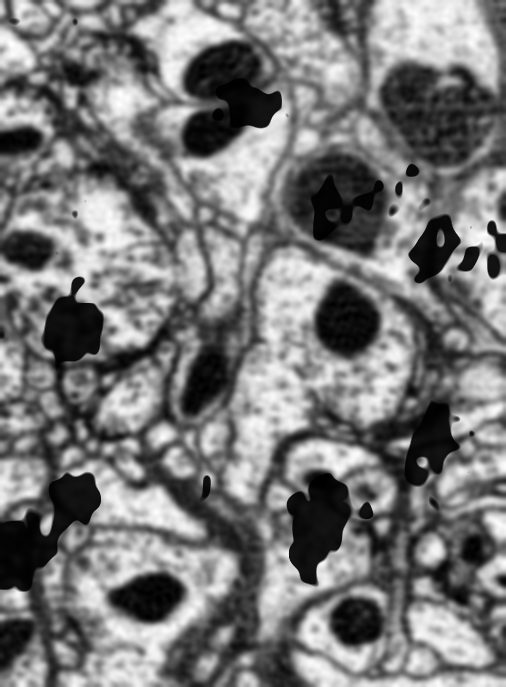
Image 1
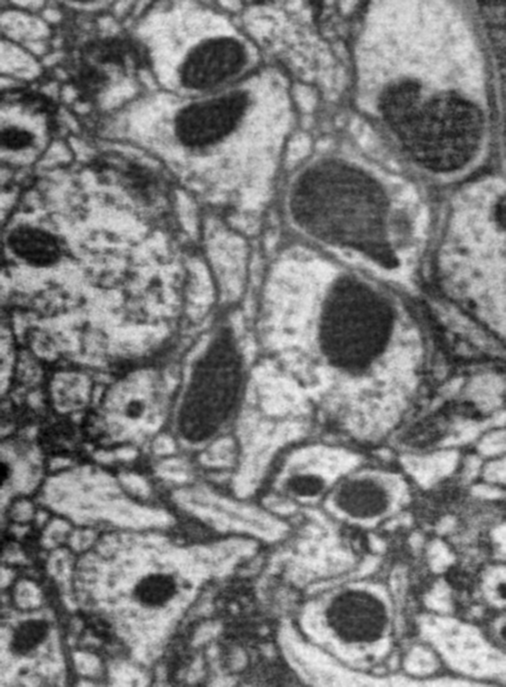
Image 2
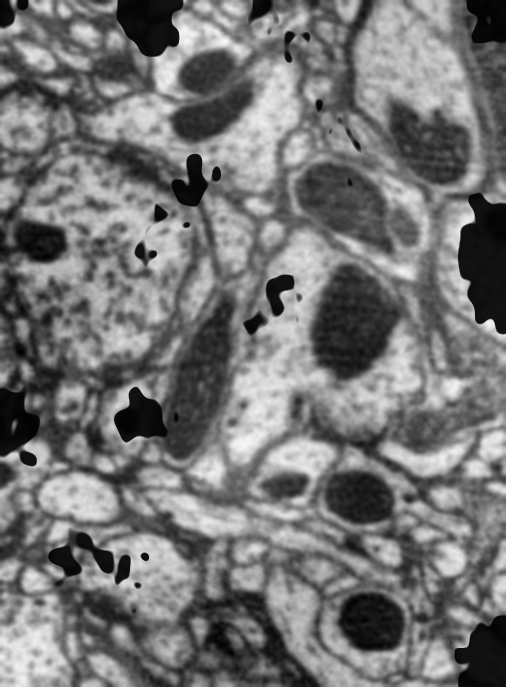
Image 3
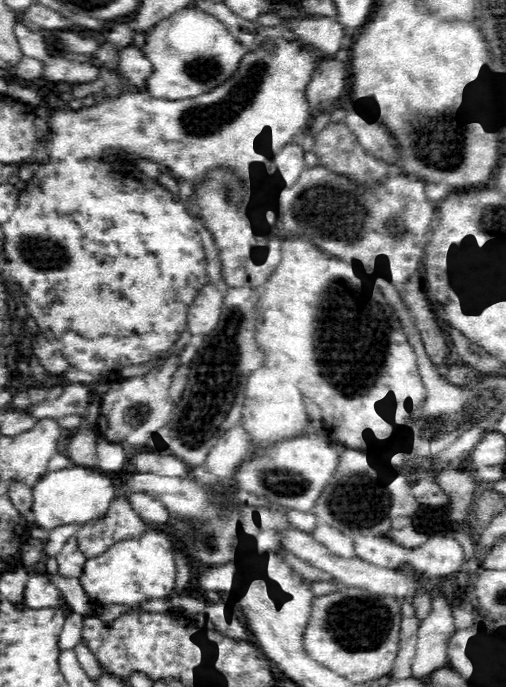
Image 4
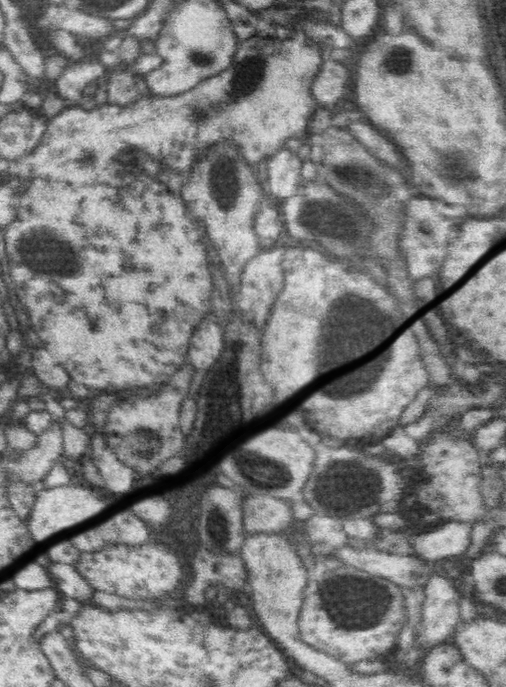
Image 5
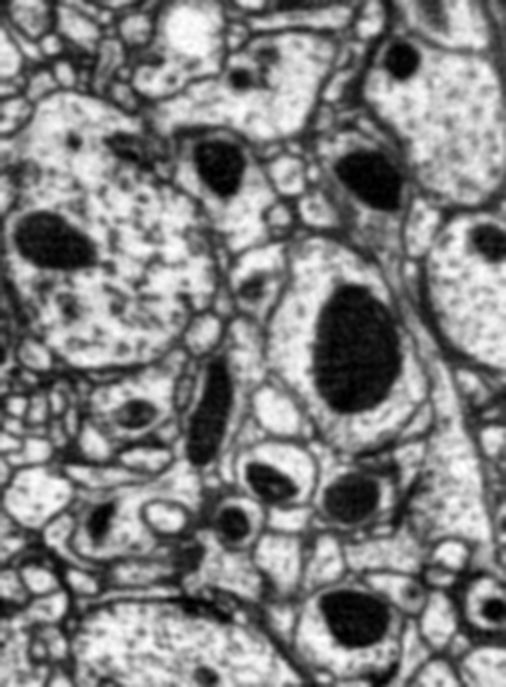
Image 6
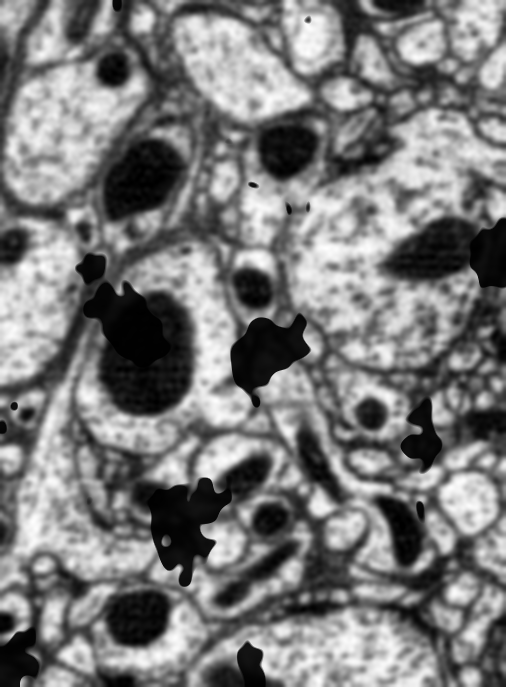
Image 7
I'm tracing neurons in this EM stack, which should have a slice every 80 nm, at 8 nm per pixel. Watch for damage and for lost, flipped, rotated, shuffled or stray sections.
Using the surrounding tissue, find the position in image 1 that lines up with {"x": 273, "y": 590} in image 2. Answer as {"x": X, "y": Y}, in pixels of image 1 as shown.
{"x": 276, "y": 597}

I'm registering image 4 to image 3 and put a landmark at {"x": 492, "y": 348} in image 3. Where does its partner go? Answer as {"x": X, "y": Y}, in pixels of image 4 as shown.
{"x": 486, "y": 351}

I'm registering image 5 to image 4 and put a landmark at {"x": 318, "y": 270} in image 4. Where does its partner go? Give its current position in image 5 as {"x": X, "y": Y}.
{"x": 323, "y": 282}

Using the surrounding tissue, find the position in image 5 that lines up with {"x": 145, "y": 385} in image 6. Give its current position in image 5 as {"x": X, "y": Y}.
{"x": 154, "y": 411}

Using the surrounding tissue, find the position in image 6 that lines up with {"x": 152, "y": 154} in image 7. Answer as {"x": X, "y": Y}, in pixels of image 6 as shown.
{"x": 362, "y": 157}

